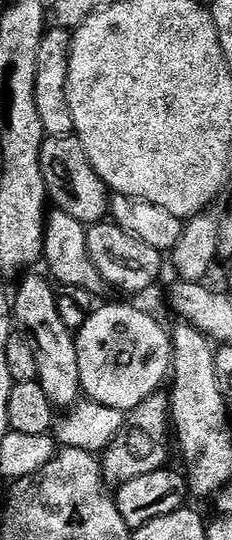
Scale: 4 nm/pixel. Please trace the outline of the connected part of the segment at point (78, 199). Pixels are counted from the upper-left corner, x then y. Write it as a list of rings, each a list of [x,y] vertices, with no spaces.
[[[72,136],[46,138],[42,145],[41,165],[48,198],[60,212],[72,216],[88,227],[106,220],[110,210],[109,191],[89,163],[78,138]]]

